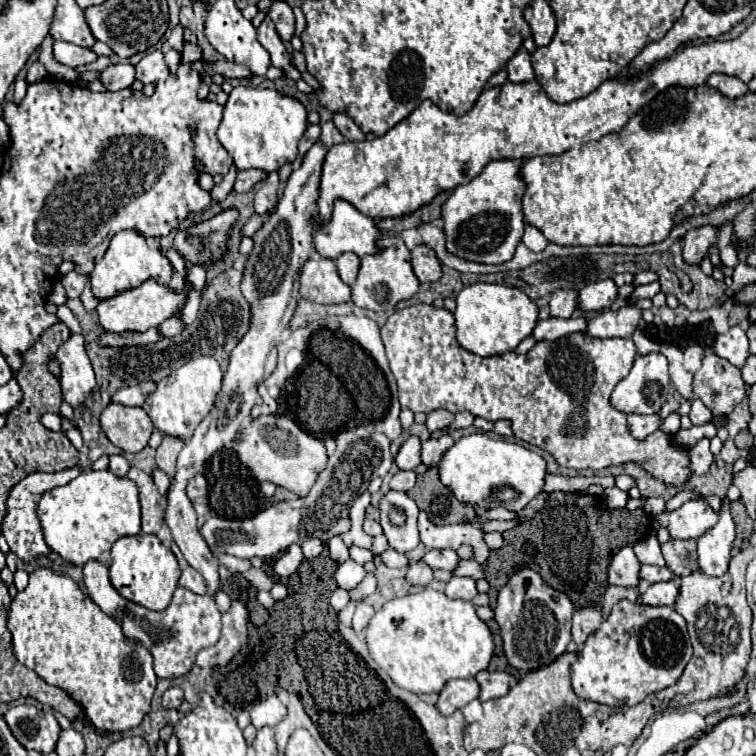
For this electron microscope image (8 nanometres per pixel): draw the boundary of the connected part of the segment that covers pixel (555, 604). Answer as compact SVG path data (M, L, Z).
M528 567L516 571L506 587L498 593L498 605L494 609L494 619L500 625L508 663L520 671L534 671L560 657L572 641L572 611L572 601L564 593L546 585L536 571Z

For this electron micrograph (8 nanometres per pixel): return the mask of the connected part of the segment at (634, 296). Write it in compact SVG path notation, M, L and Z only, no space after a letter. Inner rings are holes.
M654 281L654 283L648 283L648 285L640 285L640 287L636 287L632 293L630 293L630 297L628 297L628 303L636 303L638 299L652 299L656 293L660 291L660 283L658 281Z

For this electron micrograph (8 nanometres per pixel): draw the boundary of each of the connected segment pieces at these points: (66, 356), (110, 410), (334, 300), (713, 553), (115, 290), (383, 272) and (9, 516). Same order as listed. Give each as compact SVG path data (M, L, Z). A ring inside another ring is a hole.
M72 335L66 343L62 343L56 353L56 361L60 363L62 399L76 409L96 387L92 363L86 355L82 335Z
M110 403L104 409L100 423L106 437L124 453L142 451L154 431L152 421L142 407L124 407L120 403Z
M314 257L302 267L300 295L312 303L338 305L350 301L350 287L340 279L332 259Z
M728 501L720 511L718 523L698 539L698 565L710 577L720 577L728 571L730 549L734 543L734 521Z
M120 231L112 237L106 255L96 263L92 271L92 291L98 299L108 299L118 295L120 291L138 287L140 283L152 279L152 277L162 277L162 283L168 285L172 279L174 267L168 261L168 257L158 249L158 247L148 247L146 237L140 235L138 231Z
M386 235L382 239L382 247L384 251L380 255L366 255L360 259L360 273L352 285L352 301L370 311L394 311L398 301L414 297L420 287L410 265L410 251L406 249L404 241L396 235Z
M72 467L72 469L64 469L60 473L30 473L26 475L20 483L16 483L16 487L12 487L10 495L8 495L8 501L6 501L6 515L2 519L2 535L6 537L8 545L10 545L10 551L16 553L16 557L24 563L30 563L38 557L46 557L50 553L50 547L46 545L44 537L42 537L42 529L40 529L40 521L38 521L38 515L36 515L36 507L38 507L38 501L40 497L58 487L58 485L66 485L70 483L74 477L78 477L82 471L78 467Z

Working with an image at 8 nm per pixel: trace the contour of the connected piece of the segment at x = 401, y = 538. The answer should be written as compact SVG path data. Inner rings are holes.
M388 491L382 497L378 509L380 523L390 547L396 549L398 553L412 551L420 543L416 527L418 517L416 503L402 491Z

